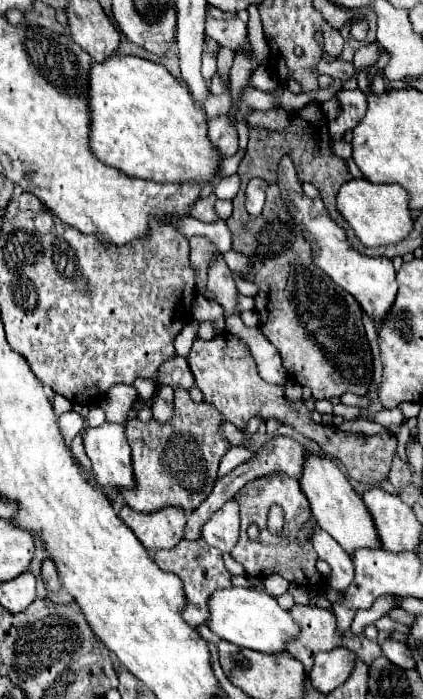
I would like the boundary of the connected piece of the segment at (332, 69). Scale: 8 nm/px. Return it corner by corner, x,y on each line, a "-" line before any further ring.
321,60
314,68
317,74
327,74
327,76
337,76
341,80
347,80
347,78
353,78
357,76
357,70
353,68
353,64
347,64
343,60

